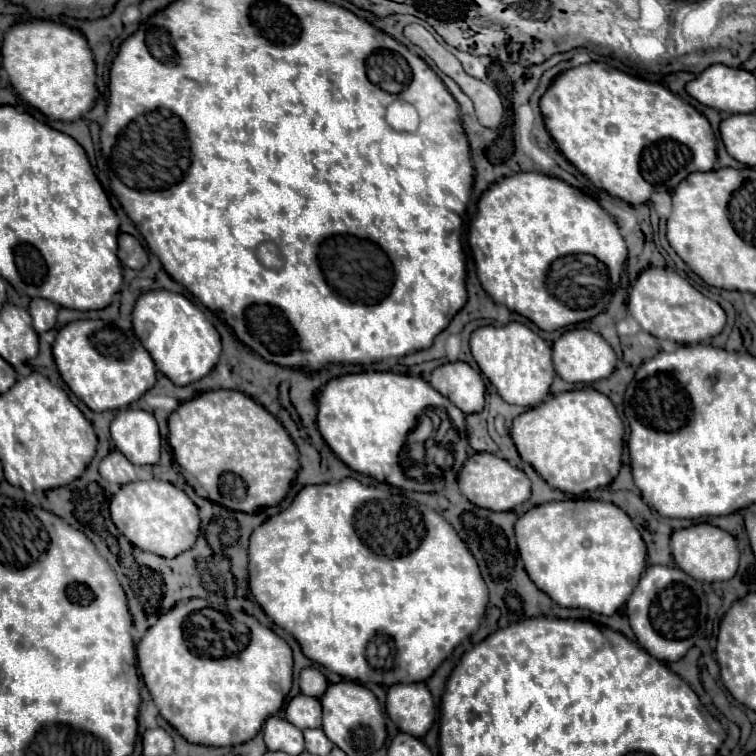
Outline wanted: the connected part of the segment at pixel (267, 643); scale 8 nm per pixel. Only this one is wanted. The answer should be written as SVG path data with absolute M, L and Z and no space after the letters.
M189 600L185 604L175 606L175 610L169 610L167 614L163 614L163 618L159 618L159 622L155 622L155 626L151 626L151 630L147 630L147 634L141 638L139 646L137 646L137 658L139 658L139 670L143 676L143 682L153 698L153 702L159 708L159 714L189 742L193 744L201 744L201 746L235 746L235 744L245 744L251 738L257 736L257 732L263 728L265 720L273 714L277 714L291 690L291 680L293 680L293 656L291 656L291 648L285 640L281 640L273 630L269 630L267 626L261 626L253 616L245 614L245 612L231 612L231 614L223 614L215 608L209 608L205 600Z

